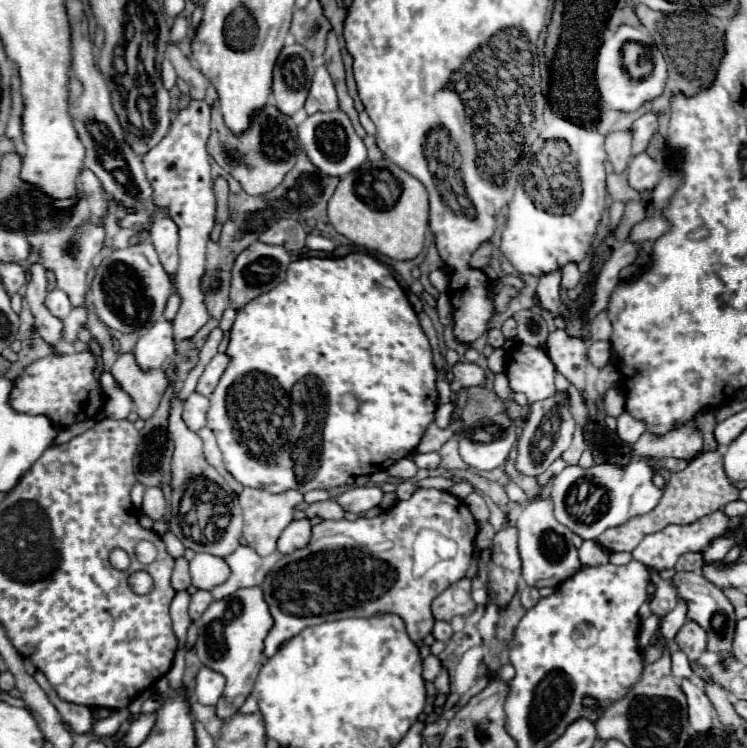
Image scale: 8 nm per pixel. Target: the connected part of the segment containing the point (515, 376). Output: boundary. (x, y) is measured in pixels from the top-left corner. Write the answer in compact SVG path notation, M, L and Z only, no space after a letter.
M515 346L507 352L507 378L515 392L523 392L529 402L555 394L555 366L543 348Z

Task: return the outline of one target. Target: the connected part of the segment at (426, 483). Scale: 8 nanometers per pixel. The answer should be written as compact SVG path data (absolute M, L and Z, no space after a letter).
M425 478L425 480L419 480L417 486L423 486L423 488L437 488L437 490L449 490L455 482L449 480L449 478Z

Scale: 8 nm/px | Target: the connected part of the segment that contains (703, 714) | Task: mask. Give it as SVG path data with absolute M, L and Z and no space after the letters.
M681 680L681 690L685 692L687 698L687 714L689 714L689 724L697 732L707 732L713 726L713 708L709 698L705 696L703 688L693 684L691 680Z

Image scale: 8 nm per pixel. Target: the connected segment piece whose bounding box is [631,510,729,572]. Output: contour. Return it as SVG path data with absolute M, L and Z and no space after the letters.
M717 510L713 514L707 514L705 518L699 518L697 522L689 524L689 526L667 526L655 534L649 534L641 540L641 544L631 552L635 560L643 562L645 566L651 566L653 570L661 572L665 568L673 568L677 558L685 552L703 552L717 536L721 536L729 526L729 516L723 510Z

